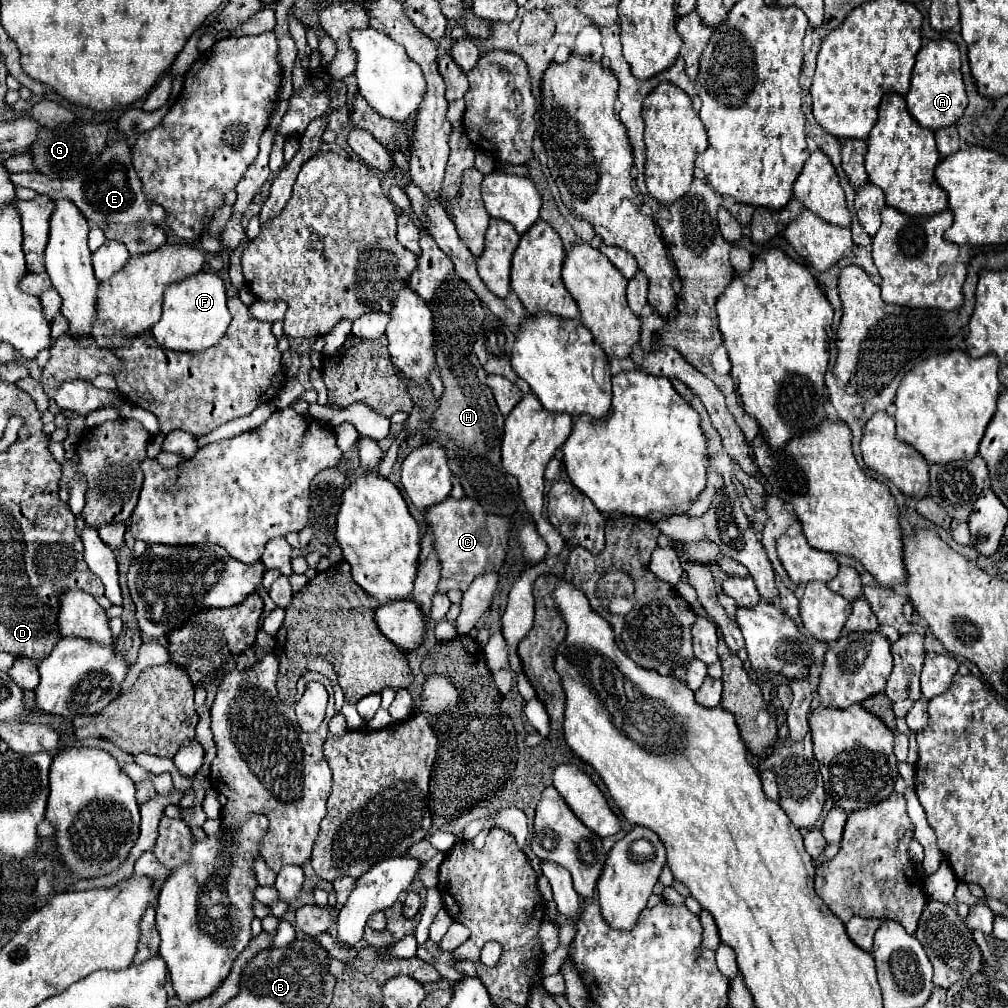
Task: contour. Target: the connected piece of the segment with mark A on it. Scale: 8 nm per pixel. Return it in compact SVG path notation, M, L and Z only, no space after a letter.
M933 40L921 48L913 68L911 88L905 100L907 100L909 114L919 122L919 126L925 126L935 132L939 128L957 124L957 120L963 116L963 110L967 106L967 94L961 76L961 58L959 58L957 44L953 44L951 40Z

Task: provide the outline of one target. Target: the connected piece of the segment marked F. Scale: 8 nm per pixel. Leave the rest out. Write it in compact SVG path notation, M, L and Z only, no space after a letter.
M201 270L181 282L175 282L165 292L163 316L151 328L153 338L159 346L175 352L203 352L215 346L231 324L231 314L227 310L227 294L223 280L215 272Z

